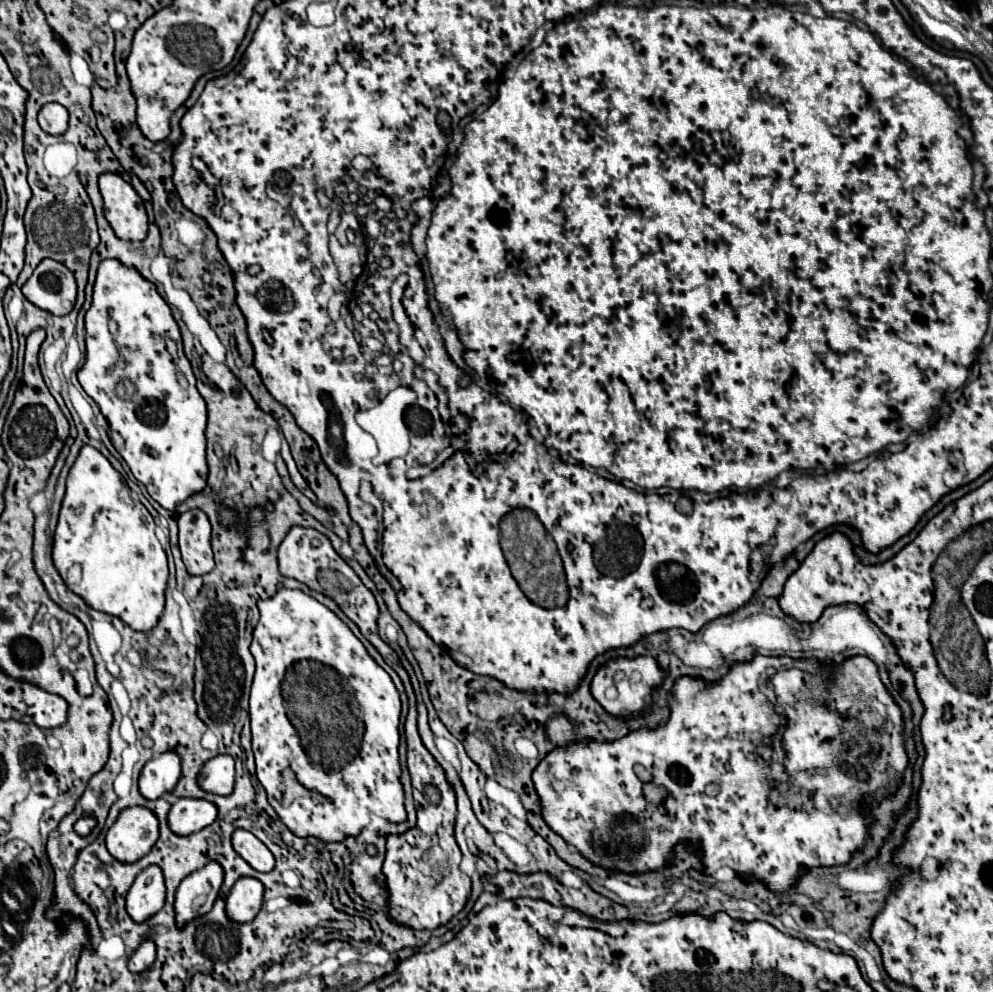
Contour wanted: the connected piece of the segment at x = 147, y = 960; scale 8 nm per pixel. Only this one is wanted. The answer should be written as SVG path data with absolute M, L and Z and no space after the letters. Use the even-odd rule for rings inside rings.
M145 938L139 944L139 948L131 954L131 958L129 958L129 970L131 972L143 972L143 970L147 970L153 964L153 960L155 960L155 942Z

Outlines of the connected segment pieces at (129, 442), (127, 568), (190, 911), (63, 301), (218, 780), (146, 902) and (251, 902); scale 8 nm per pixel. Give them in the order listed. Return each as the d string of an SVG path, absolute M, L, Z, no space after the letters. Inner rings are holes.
M103 260L101 264L99 264L99 270L97 270L97 280L95 280L95 288L93 288L93 304L85 314L85 330L87 330L87 336L85 336L85 342L87 342L87 352L85 352L85 366L79 370L79 382L81 382L81 386L83 386L83 390L99 404L99 408L101 408L101 414L109 420L109 426L111 426L111 430L117 430L121 436L123 436L123 440L125 440L125 444L123 444L123 448L119 450L119 454L123 456L123 460L127 462L127 466L131 468L131 472L133 472L133 476L139 480L139 482L143 482L145 486L147 486L147 490L149 490L149 494L151 494L151 498L153 500L157 500L163 508L167 508L167 510L173 510L177 504L181 504L187 496L191 496L191 494L195 494L195 492L199 492L199 490L203 490L205 488L205 480L207 480L207 460L205 460L205 428L207 428L207 408L205 408L205 400L201 398L201 394L197 392L197 386L195 386L195 376L192 371L191 363L187 358L185 358L185 354L181 352L179 356L179 360L171 360L171 356L169 356L169 352L167 352L167 348L165 348L165 336L171 336L171 338L175 338L177 340L177 336L171 332L173 328L175 328L177 324L175 324L175 320L173 320L173 314L171 314L171 308L169 308L169 304L161 298L161 294L157 292L157 286L153 284L153 282L149 282L149 280L145 280L139 272L137 272L137 268L133 268L133 266L125 266L123 262L119 262L119 260ZM111 318L117 323L117 333L113 335L109 331L109 320ZM177 372L183 372L183 376L187 378L187 388L183 388L181 384L179 384L179 380L177 380Z
M83 446L67 476L67 492L59 512L53 540L53 562L67 588L81 596L91 608L117 616L137 632L149 632L159 624L165 610L169 580L167 554L155 536L155 520L141 502L131 500L131 490L111 462L93 446Z
M209 860L203 868L185 876L175 894L177 926L209 912L219 896L223 884L223 868L219 862Z
M49 258L35 268L21 290L29 302L55 316L69 314L77 300L75 276L67 266Z
M219 754L201 768L199 784L211 794L229 796L235 788L235 760L229 754Z
M151 864L135 878L127 894L127 912L135 922L145 922L165 904L165 878L159 866Z
M243 876L235 882L227 896L227 912L235 922L249 922L257 916L263 904L265 886L257 878Z

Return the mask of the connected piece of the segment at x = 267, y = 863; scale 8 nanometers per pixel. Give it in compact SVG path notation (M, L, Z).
M239 828L233 832L233 848L259 872L269 872L275 868L275 856L271 854L271 850L249 830Z

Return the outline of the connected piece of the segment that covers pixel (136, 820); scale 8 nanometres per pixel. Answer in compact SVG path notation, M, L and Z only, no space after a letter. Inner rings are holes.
M145 806L125 808L107 832L107 850L121 862L135 862L159 838L159 820Z

